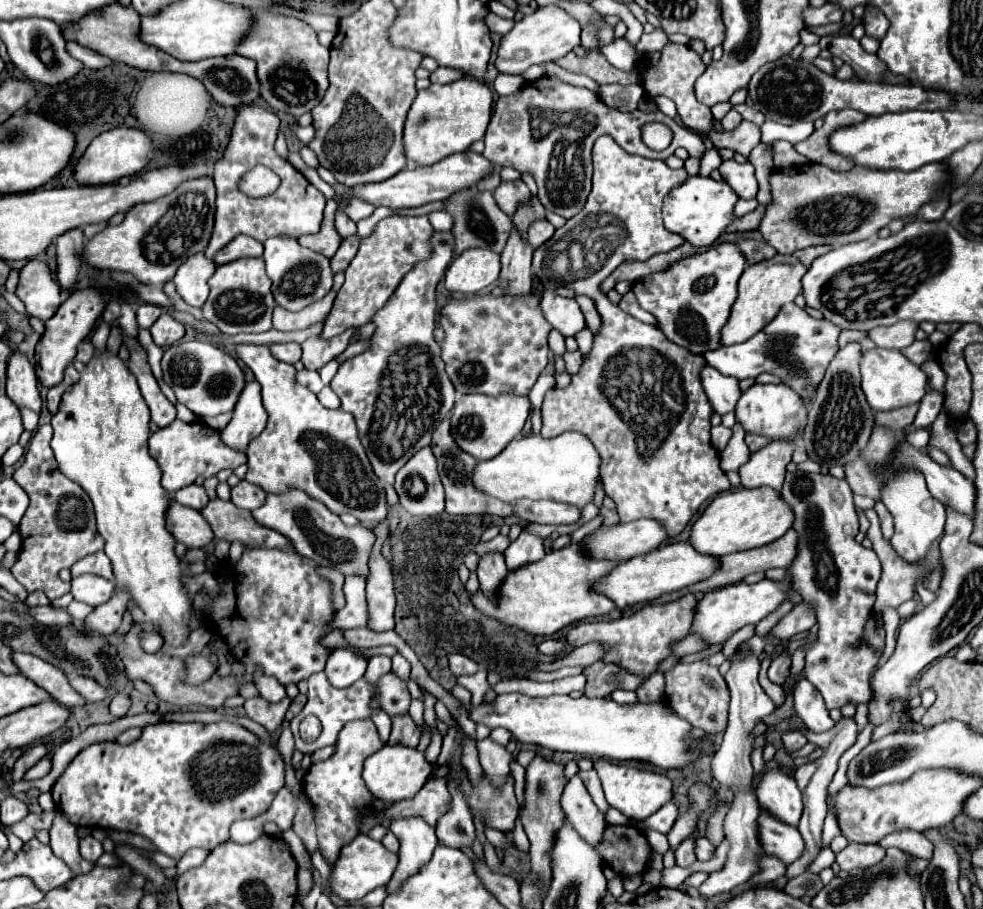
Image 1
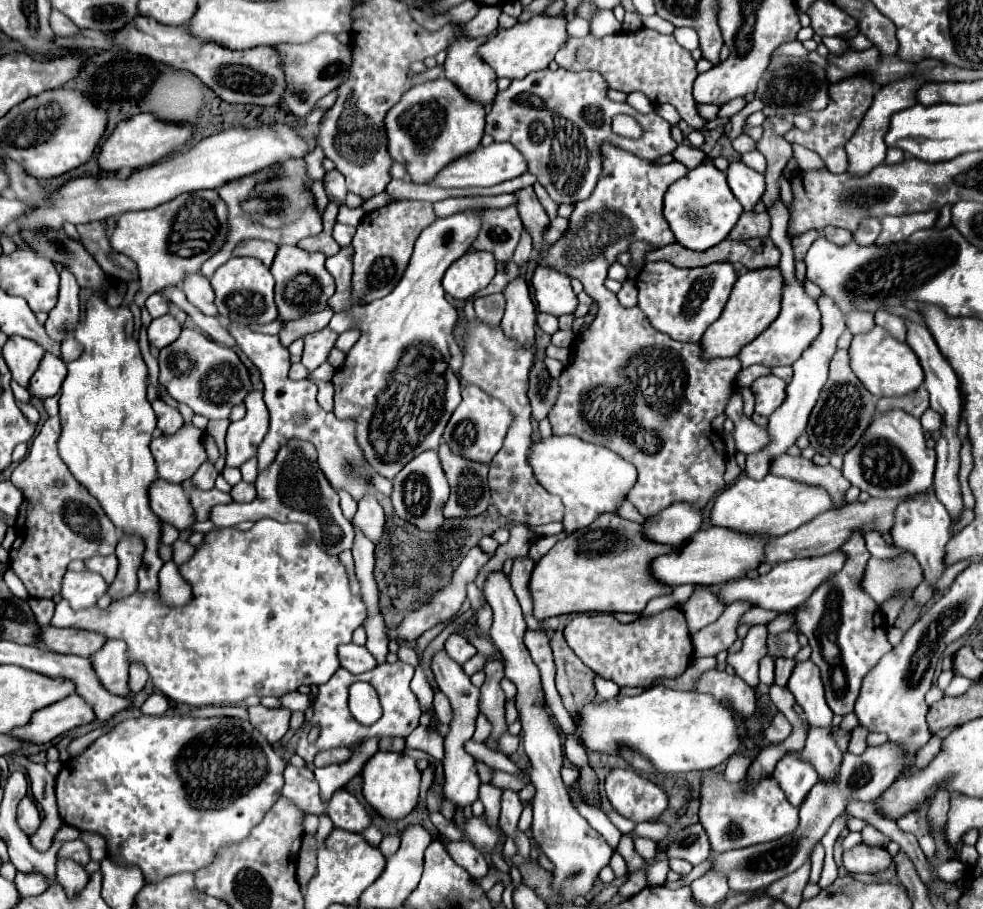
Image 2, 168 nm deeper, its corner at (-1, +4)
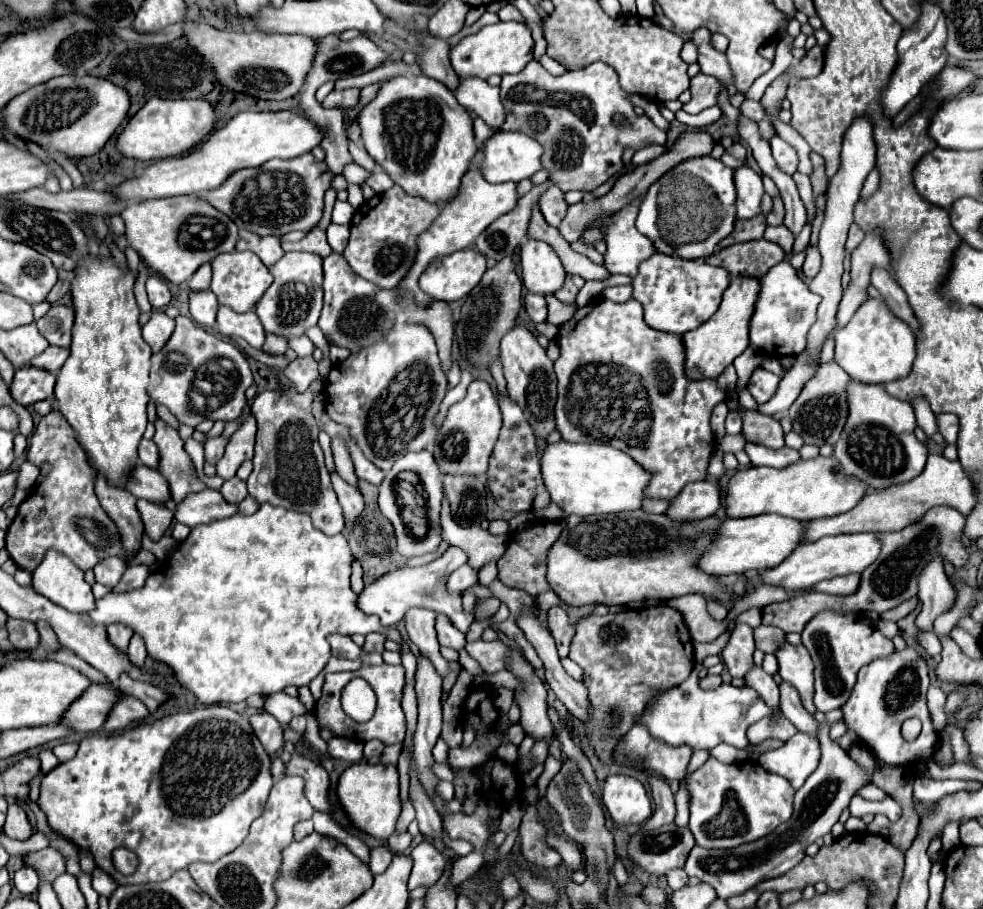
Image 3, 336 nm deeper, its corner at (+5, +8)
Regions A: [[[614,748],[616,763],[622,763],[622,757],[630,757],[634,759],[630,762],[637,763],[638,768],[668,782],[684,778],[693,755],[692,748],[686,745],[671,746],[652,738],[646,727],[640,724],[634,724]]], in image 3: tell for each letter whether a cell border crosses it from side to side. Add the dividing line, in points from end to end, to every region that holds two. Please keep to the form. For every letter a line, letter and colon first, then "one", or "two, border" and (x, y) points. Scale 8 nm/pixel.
A: one

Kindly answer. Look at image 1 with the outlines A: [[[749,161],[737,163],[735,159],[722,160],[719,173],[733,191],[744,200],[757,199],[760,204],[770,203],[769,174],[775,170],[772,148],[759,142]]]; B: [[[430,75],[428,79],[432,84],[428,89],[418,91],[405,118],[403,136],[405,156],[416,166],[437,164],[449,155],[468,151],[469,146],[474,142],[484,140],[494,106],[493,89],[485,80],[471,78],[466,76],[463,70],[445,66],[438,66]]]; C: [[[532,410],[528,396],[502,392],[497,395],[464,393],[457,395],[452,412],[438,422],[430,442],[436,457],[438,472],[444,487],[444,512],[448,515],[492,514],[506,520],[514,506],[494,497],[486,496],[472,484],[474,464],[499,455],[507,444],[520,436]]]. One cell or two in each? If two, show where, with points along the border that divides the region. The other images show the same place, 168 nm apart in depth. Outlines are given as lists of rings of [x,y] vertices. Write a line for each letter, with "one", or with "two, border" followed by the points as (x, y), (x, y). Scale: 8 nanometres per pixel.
A: two, border (749, 160), (758, 184), (756, 197)
B: two, border (466, 76), (450, 82), (434, 82), (432, 84)
C: two, border (449, 415), (452, 438), (478, 460)

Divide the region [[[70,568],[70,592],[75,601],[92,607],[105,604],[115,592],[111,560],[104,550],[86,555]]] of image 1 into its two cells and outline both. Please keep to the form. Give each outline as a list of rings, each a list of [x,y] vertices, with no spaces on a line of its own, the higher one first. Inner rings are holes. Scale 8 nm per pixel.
[[[104,550],[86,555],[70,568],[71,577],[75,578],[78,575],[95,574],[104,579],[114,580],[111,560],[105,555]]]
[[[95,574],[78,575],[72,578],[69,584],[75,601],[87,603],[92,607],[109,601],[116,588],[114,580],[104,579]]]

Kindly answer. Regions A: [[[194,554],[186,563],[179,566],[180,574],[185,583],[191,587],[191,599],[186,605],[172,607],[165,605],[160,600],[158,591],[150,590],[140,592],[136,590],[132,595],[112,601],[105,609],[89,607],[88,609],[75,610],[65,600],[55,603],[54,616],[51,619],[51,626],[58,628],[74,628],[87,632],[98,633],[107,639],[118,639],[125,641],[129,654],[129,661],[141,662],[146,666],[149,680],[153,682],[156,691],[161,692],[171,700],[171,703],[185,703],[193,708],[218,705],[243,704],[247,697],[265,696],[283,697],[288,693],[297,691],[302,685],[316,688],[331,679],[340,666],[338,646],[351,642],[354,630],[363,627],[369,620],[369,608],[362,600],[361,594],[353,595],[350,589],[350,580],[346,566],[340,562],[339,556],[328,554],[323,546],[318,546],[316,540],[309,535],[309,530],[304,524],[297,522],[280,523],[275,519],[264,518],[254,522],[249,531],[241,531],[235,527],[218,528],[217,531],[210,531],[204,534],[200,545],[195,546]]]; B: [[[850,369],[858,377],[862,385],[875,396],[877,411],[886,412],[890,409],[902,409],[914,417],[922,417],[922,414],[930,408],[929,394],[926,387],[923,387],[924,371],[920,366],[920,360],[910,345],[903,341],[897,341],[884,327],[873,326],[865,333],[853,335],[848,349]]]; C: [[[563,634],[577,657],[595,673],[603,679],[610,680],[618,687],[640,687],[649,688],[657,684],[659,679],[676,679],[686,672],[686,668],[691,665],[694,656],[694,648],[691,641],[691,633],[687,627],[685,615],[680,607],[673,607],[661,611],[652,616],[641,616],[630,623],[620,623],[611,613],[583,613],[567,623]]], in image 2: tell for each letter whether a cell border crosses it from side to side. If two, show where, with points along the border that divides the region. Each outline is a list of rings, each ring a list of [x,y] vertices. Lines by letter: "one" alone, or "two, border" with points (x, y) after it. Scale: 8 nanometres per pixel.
A: one
B: two, border (922, 386), (920, 385), (910, 392), (899, 396), (882, 396), (876, 399)
C: one

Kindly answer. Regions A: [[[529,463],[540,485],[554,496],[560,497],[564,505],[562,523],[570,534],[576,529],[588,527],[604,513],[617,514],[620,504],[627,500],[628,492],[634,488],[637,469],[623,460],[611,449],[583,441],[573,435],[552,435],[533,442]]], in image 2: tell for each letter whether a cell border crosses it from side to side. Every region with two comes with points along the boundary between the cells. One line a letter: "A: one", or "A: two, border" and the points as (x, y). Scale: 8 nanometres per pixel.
A: one

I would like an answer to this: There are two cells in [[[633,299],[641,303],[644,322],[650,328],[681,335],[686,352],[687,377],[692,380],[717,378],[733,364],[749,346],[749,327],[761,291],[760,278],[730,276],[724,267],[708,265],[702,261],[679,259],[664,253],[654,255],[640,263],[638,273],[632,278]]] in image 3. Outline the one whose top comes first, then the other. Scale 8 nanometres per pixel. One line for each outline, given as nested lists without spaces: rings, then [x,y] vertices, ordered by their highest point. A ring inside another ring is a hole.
[[[654,253],[640,263],[631,286],[633,299],[641,303],[644,322],[650,328],[684,335],[703,325],[716,313],[730,281],[731,276],[724,267]]]
[[[731,276],[730,284],[716,313],[700,327],[681,335],[686,352],[684,370],[689,379],[719,377],[722,371],[733,364],[736,358],[747,349],[751,314],[754,313],[760,291],[760,278]]]

